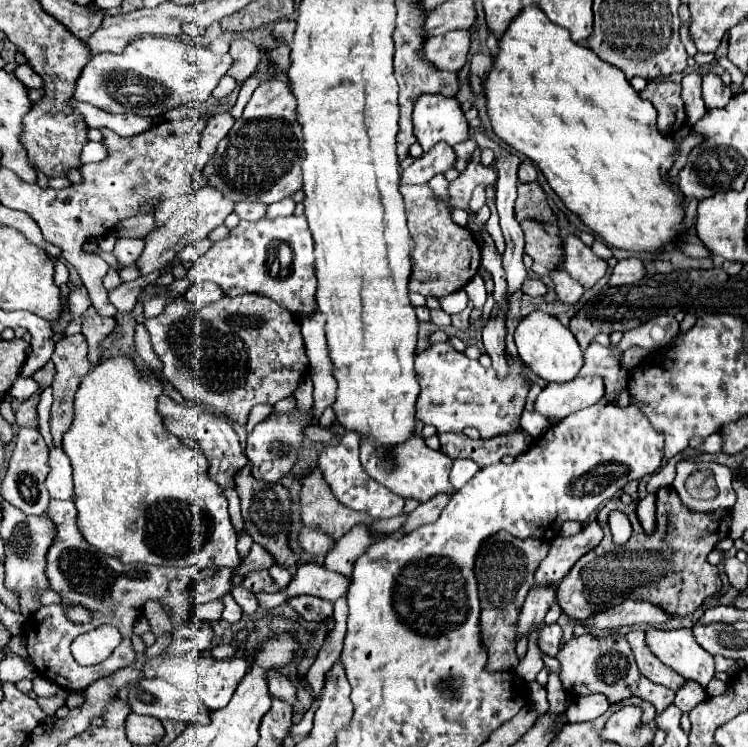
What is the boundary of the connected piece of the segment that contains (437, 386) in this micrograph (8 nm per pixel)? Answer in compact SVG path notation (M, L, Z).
M444 341L434 343L428 351L416 355L416 375L422 389L416 401L416 419L426 425L436 425L438 433L474 427L480 431L482 439L490 439L494 435L520 431L520 415L530 389L530 377L520 359L510 355L510 373L506 379L498 379L496 371L468 359Z

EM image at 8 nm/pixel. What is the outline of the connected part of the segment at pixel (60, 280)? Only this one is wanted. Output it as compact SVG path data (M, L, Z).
M50 255L48 256L54 263L54 267L55 267L54 282L56 283L56 286L60 287L60 285L62 284L67 284L68 276L69 276L67 267L64 264L62 264L62 262L58 260L57 258Z

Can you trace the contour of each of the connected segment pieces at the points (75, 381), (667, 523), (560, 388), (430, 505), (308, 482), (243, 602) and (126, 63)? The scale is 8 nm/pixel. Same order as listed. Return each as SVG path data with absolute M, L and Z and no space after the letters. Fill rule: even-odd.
M82 333L72 335L72 337L62 337L56 343L56 351L52 355L52 361L56 365L56 379L52 383L54 403L52 403L52 409L50 409L50 433L54 437L54 445L62 447L62 435L72 425L72 411L74 411L74 393L76 393L76 387L80 385L80 379L92 367L90 361L88 361L88 343L86 343L86 337Z
M664 487L656 493L656 533L642 533L640 521L636 517L636 501L632 501L632 505L624 505L620 499L612 499L600 509L598 521L604 527L602 543L580 557L556 589L558 605L568 617L584 621L596 613L616 607L624 599L648 599L670 611L670 615L684 617L720 591L722 581L718 567L710 565L706 557L720 539L728 537L728 511L692 511L682 505L678 493L672 487ZM610 511L622 511L632 523L632 537L624 545L616 545L612 539L608 539Z
M576 377L572 383L550 383L536 399L536 411L550 421L598 403L604 397L602 377Z
M436 495L436 499L430 499L428 503L422 503L418 505L406 519L406 523L400 527L402 533L410 533L414 529L418 529L420 525L426 525L426 523L432 523L440 517L442 509L448 505L448 495Z
M314 467L306 475L302 493L300 493L300 505L302 505L302 521L310 529L318 527L318 529L326 531L336 541L344 533L348 533L354 525L358 525L358 523L366 525L366 523L374 521L370 515L352 511L336 501L320 467Z
M236 585L232 589L232 597L236 597L236 603L242 607L243 614L245 615L252 615L258 609L256 597L252 593L248 593L242 585Z
M138 37L126 45L126 49L118 55L94 55L88 61L88 67L82 69L82 75L76 83L74 99L76 101L86 101L102 111L108 113L132 113L132 115L142 115L142 117L160 117L162 113L196 103L202 105L208 101L212 89L218 85L218 81L226 75L230 67L230 55L214 55L210 49L186 45L180 41L172 39L162 39L162 37Z

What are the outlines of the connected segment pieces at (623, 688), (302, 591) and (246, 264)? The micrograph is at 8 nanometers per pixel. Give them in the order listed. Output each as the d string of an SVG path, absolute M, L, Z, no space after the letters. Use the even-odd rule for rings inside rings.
M606 633L606 635L582 635L582 637L572 637L562 645L558 651L556 659L560 661L560 681L566 693L572 697L580 695L592 695L592 693L604 693L608 703L620 703L628 697L640 697L650 701L656 707L656 715L660 715L668 705L674 703L674 691L666 689L662 685L656 685L648 681L636 661L634 653L622 633Z
M308 561L298 565L292 581L288 583L288 597L296 597L296 595L316 595L320 599L328 599L328 601L336 601L342 595L346 595L350 581L336 573L326 569L324 565L316 563L316 561Z
M276 217L276 219L260 219L256 223L240 221L234 229L230 229L230 235L218 243L214 243L188 271L186 281L214 281L220 285L224 295L236 297L244 293L258 293L272 301L276 301L280 307L288 309L294 317L312 317L316 311L314 303L314 291L316 291L316 277L312 271L312 235L308 231L308 223L304 223L304 217ZM284 247L292 251L292 263L284 269Z

